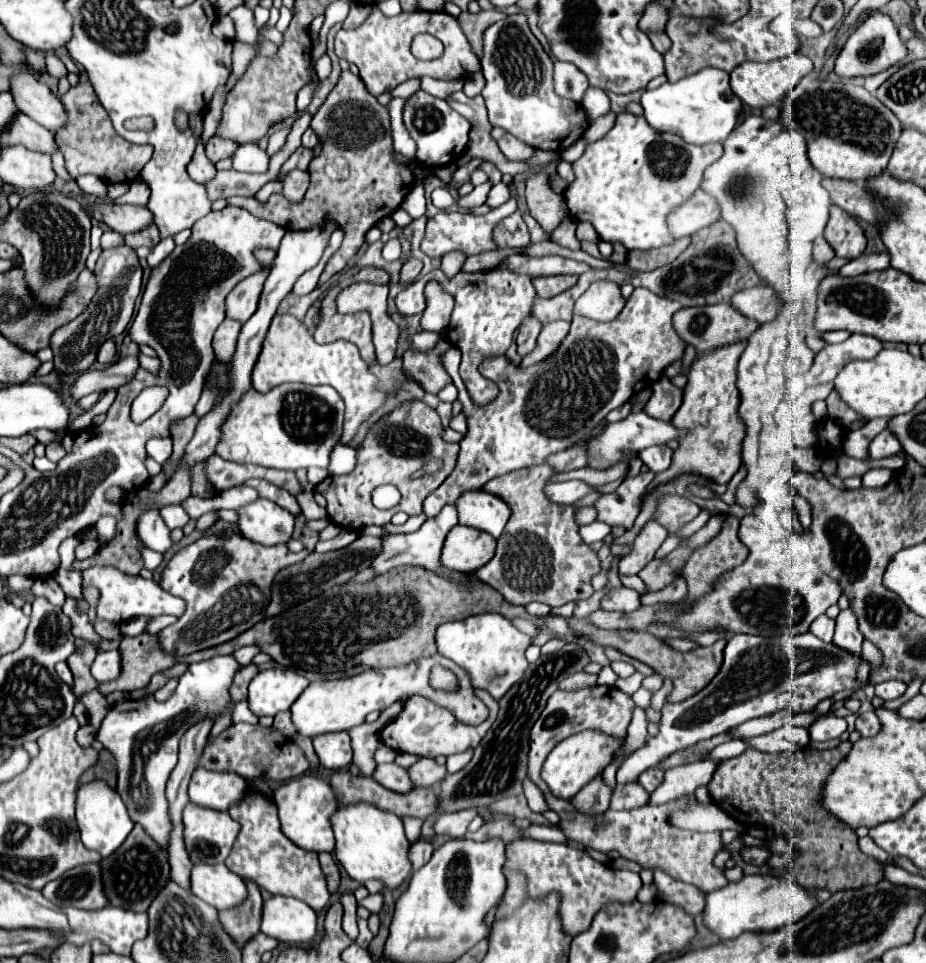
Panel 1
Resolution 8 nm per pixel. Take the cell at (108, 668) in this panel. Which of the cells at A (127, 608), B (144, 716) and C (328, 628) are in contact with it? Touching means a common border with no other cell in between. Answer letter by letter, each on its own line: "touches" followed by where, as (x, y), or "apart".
A: apart
B: apart
C: touches (120, 671)

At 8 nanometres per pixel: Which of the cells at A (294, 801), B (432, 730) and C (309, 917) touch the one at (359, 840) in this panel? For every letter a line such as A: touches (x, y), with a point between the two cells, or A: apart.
A: touches (333, 830)
B: apart
C: apart

